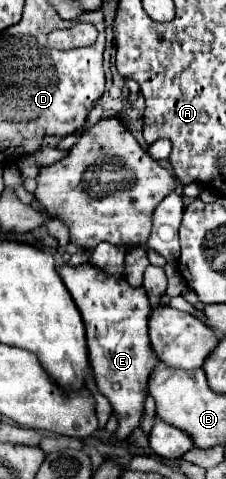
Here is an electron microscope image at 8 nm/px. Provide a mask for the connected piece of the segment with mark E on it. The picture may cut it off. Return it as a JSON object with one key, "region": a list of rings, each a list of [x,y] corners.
{"region":[[[88,263],[78,267],[62,265],[58,267],[58,275],[70,291],[78,311],[82,313],[96,387],[102,395],[106,395],[114,409],[114,415],[118,417],[120,427],[116,435],[120,439],[126,439],[128,433],[136,425],[140,425],[140,413],[144,413],[148,373],[152,371],[152,365],[156,365],[158,361],[148,341],[148,295],[142,287],[130,287],[124,277],[106,275]]]}

